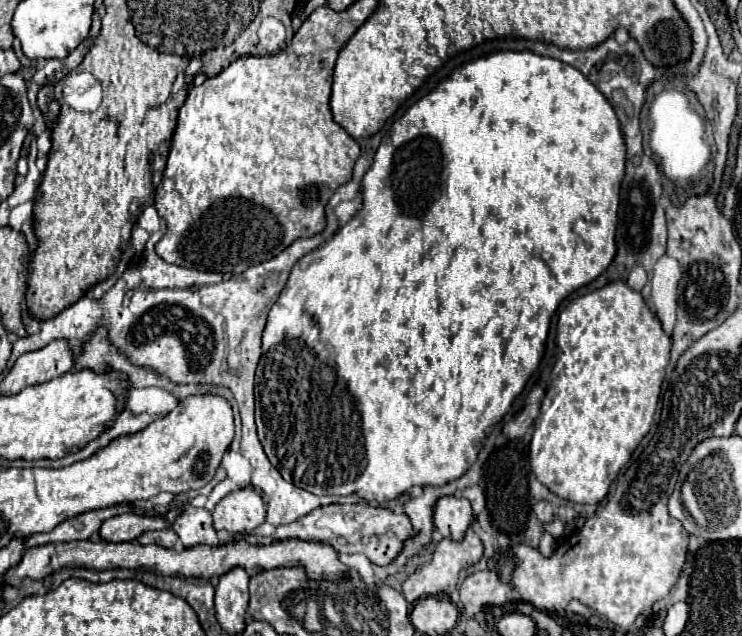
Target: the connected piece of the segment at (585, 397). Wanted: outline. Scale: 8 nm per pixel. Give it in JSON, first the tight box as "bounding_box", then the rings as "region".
{"bounding_box":[530,279,672,503],"region":[[[622,279],[576,297],[564,307],[558,315],[556,363],[530,441],[530,465],[542,485],[572,503],[598,503],[606,497],[618,471],[630,461],[634,449],[650,431],[670,359],[670,345],[672,339],[664,333],[658,317],[646,307],[642,295]]]}

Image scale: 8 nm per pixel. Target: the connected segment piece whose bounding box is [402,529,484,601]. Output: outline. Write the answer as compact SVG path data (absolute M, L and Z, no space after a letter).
M468 529L464 539L460 541L450 541L450 539L442 539L434 553L432 553L432 559L428 563L424 563L416 573L408 575L406 581L402 583L402 593L406 597L406 601L418 601L426 595L438 595L438 593L452 593L458 585L458 573L462 567L468 567L468 565L474 565L480 557L482 557L482 541L478 539L478 535Z

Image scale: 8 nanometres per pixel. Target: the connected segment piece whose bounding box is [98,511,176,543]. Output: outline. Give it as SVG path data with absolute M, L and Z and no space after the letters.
M168 511L166 515L156 515L156 517L140 517L134 513L118 515L118 517L106 519L98 533L100 533L100 539L112 541L112 543L134 541L146 531L168 527L174 521L174 517L176 517L176 511Z

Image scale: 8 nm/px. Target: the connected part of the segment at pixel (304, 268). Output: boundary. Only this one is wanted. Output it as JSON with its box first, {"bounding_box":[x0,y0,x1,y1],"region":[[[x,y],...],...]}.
{"bounding_box":[256,51,626,501],"region":[[[494,51],[490,55],[482,55],[474,61],[468,61],[460,67],[456,67],[448,79],[440,81],[434,91],[418,99],[414,105],[406,109],[406,113],[394,121],[390,129],[390,141],[380,145],[374,155],[372,167],[366,171],[362,179],[362,209],[324,245],[308,255],[304,255],[292,269],[290,279],[286,287],[282,289],[278,301],[272,305],[270,311],[270,323],[266,323],[264,337],[262,337],[262,355],[266,357],[266,371],[264,371],[264,383],[260,389],[260,405],[256,411],[256,427],[258,427],[258,437],[260,443],[270,459],[270,463],[280,471],[280,475],[286,481],[296,483],[298,487],[312,489],[312,493],[356,493],[358,497],[366,501],[390,501],[402,493],[406,493],[414,485],[444,485],[452,479],[458,479],[460,475],[466,473],[466,469],[476,461],[478,451],[482,449],[484,439],[490,435],[496,423],[504,417],[504,413],[510,409],[512,401],[520,391],[524,389],[528,377],[532,371],[538,367],[542,349],[548,337],[548,327],[550,327],[550,317],[554,315],[556,307],[562,303],[564,297],[568,297],[574,289],[594,281],[600,273],[606,271],[606,267],[612,263],[616,255],[616,223],[618,223],[618,205],[620,205],[620,183],[622,177],[626,175],[626,143],[624,143],[624,133],[620,127],[620,121],[612,109],[612,105],[606,101],[606,97],[592,85],[576,67],[570,67],[554,57],[542,57],[532,51]]]}

